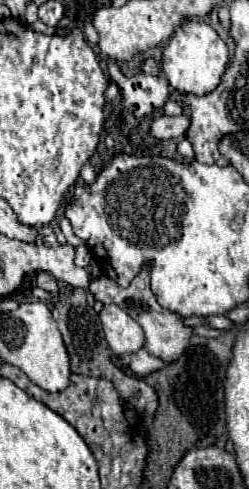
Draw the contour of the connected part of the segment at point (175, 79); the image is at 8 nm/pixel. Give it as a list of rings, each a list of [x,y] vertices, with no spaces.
[[[190,20],[182,24],[174,36],[168,40],[164,54],[162,54],[162,72],[172,88],[194,94],[194,96],[206,96],[210,94],[222,80],[222,74],[228,66],[228,46],[226,42],[214,32],[212,26],[206,22]]]

